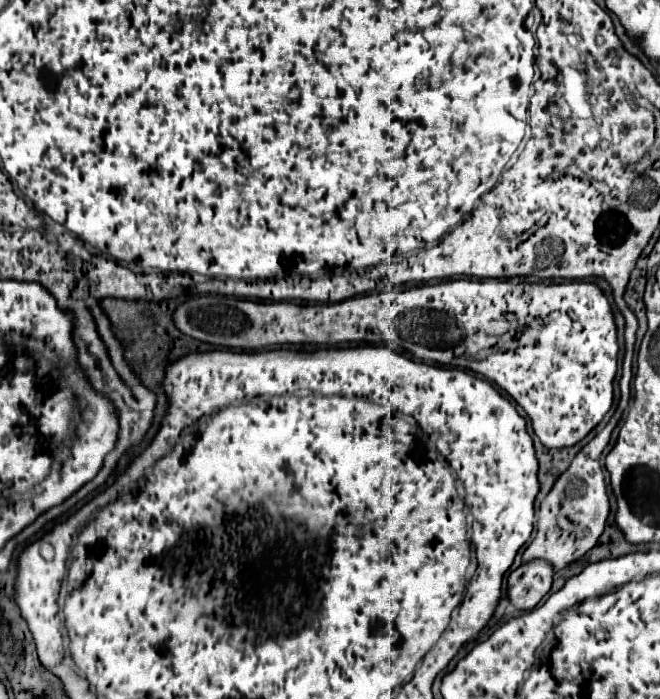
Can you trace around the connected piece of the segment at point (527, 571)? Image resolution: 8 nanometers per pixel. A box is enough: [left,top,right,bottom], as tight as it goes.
[508,559,554,609]

